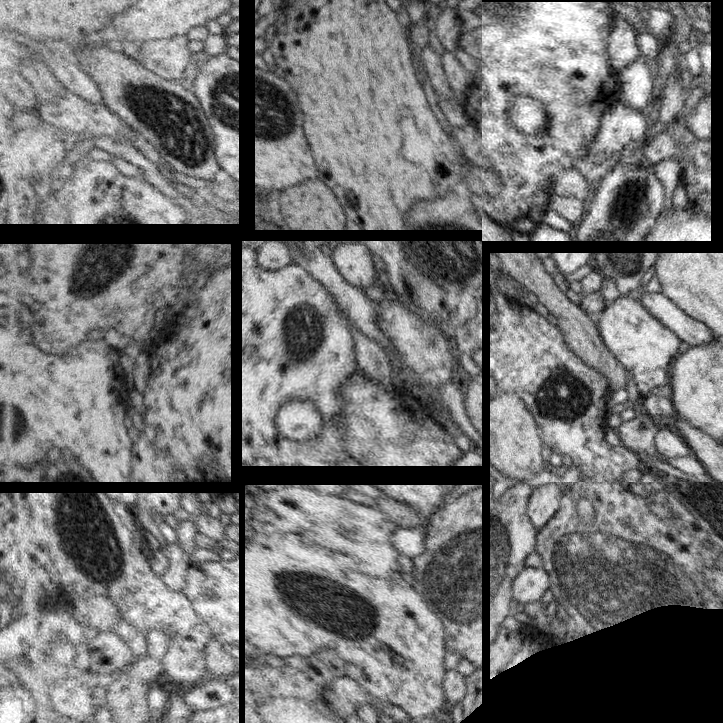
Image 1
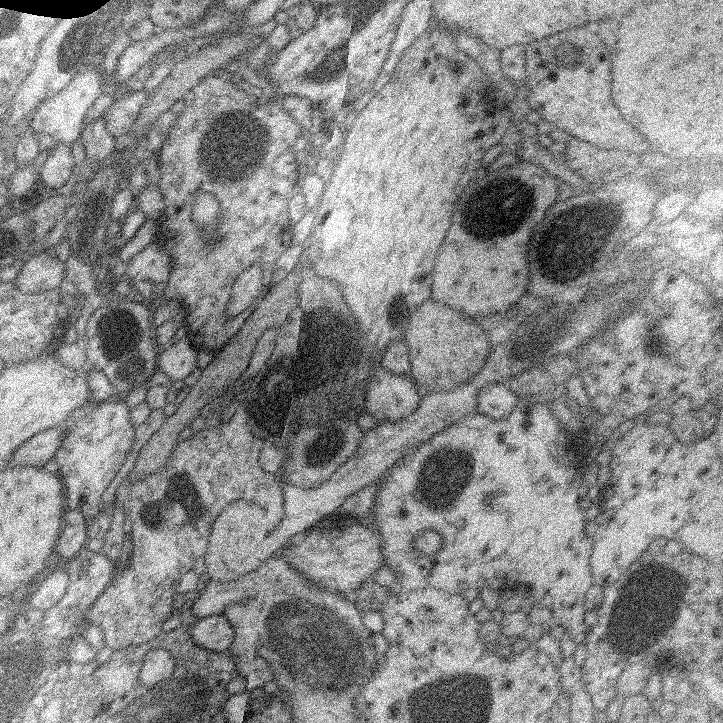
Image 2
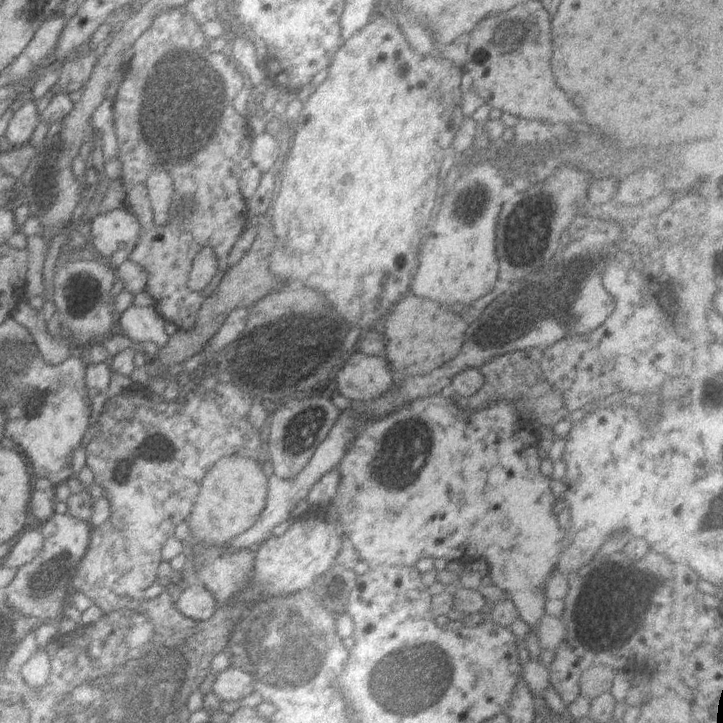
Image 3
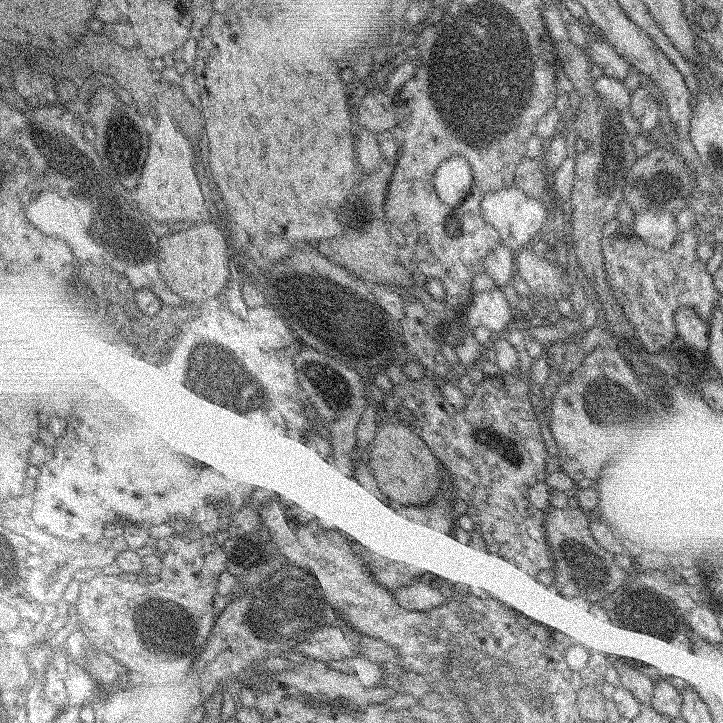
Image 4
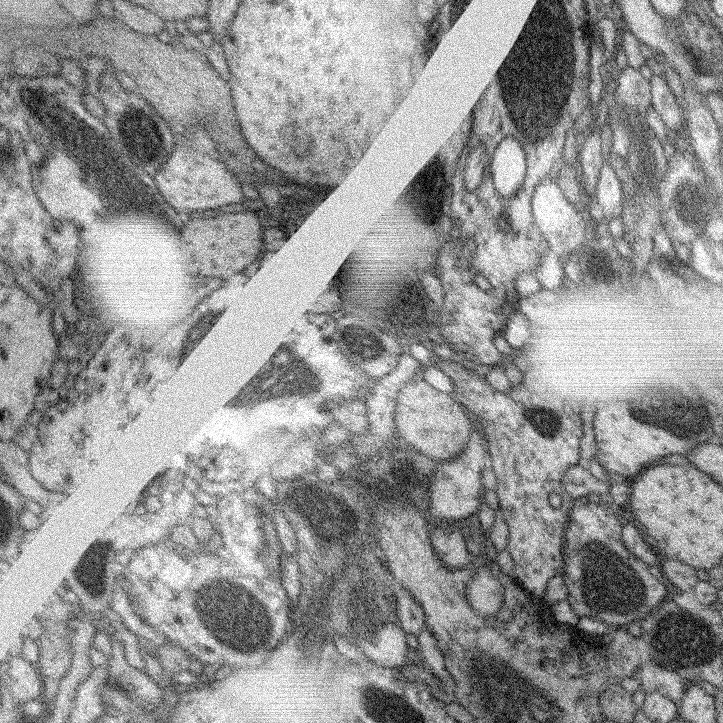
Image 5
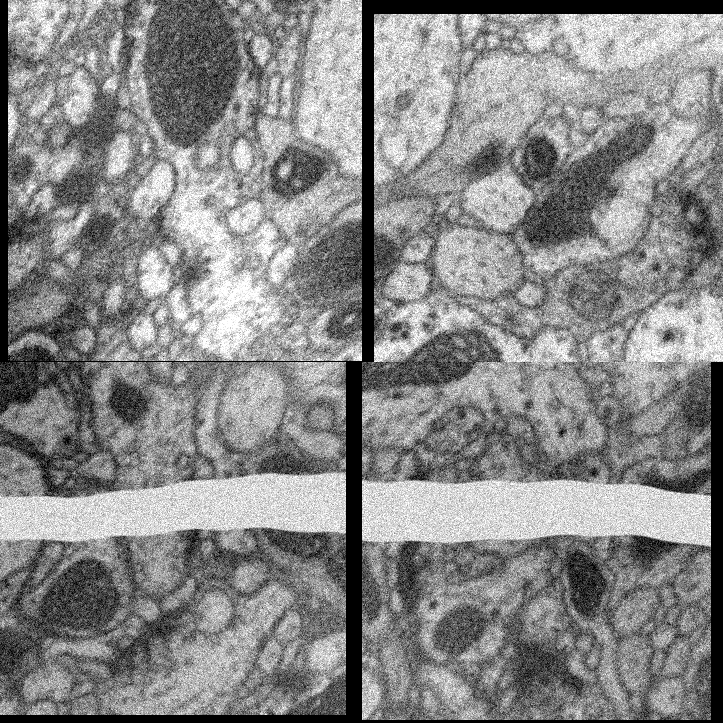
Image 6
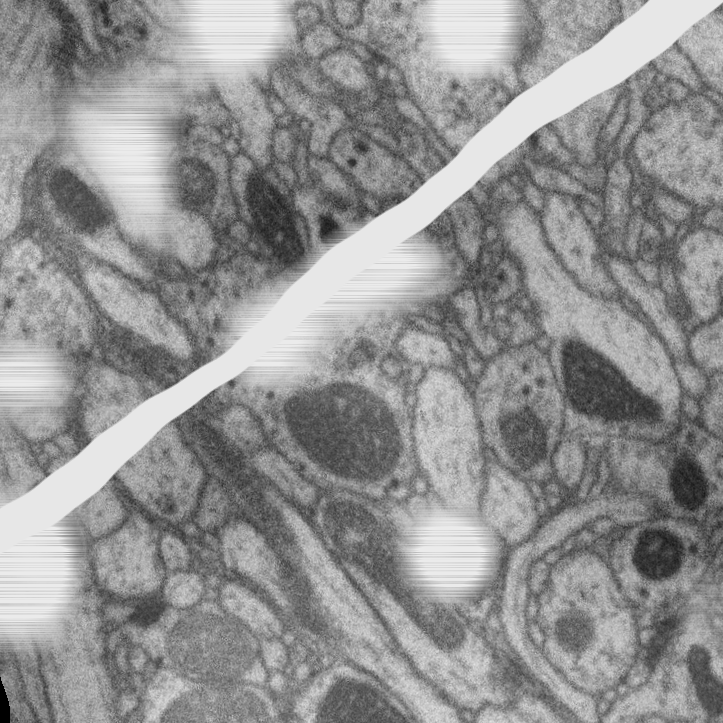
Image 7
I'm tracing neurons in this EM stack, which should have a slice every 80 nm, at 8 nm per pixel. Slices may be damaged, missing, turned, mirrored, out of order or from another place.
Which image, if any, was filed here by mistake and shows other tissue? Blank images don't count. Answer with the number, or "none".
7

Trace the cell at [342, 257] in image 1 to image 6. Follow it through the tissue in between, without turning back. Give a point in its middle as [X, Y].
[409, 283]

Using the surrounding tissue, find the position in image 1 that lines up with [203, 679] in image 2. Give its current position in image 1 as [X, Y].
[555, 543]

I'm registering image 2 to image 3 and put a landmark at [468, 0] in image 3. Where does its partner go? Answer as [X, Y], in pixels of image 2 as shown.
[521, 8]

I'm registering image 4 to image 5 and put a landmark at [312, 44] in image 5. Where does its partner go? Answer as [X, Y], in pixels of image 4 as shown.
[271, 77]

